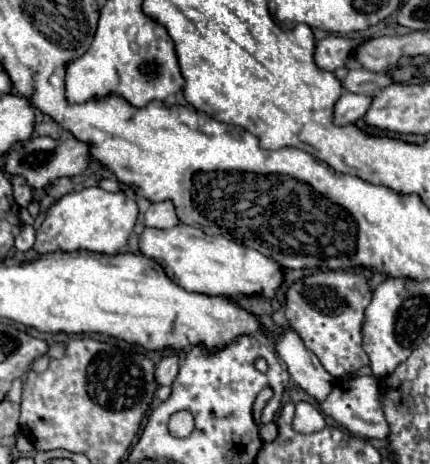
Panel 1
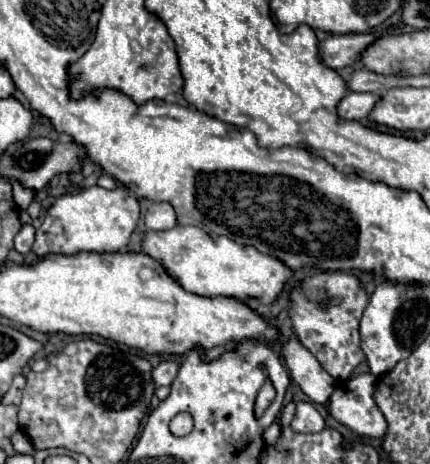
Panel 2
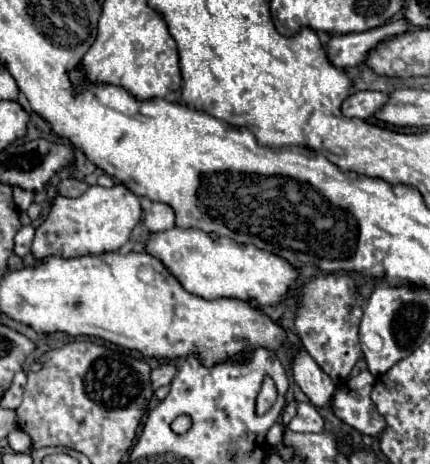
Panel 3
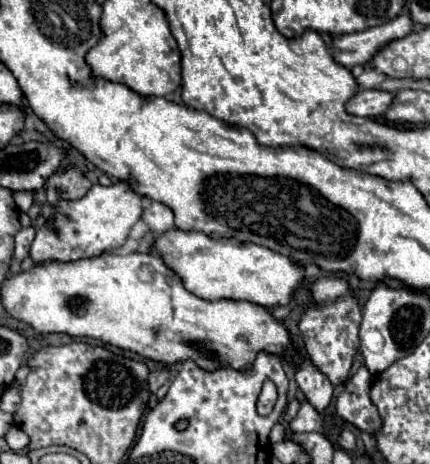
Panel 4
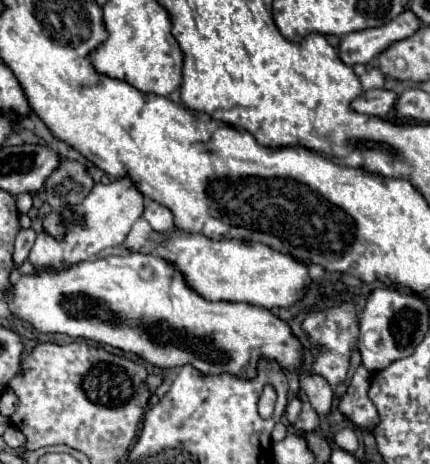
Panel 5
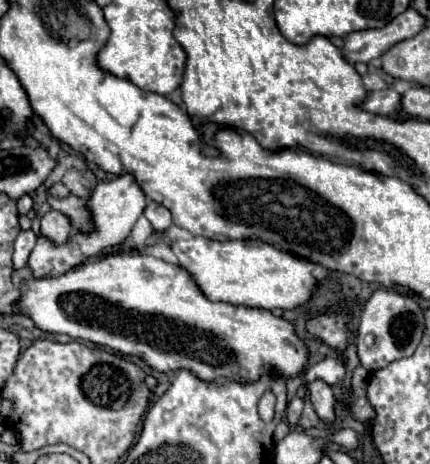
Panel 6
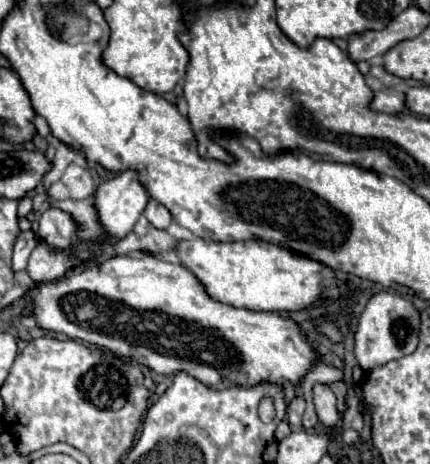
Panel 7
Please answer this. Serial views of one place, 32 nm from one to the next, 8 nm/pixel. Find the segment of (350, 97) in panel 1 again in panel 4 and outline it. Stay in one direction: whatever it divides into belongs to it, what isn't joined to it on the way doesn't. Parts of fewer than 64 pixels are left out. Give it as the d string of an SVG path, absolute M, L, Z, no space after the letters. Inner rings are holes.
M360 90L356 92L348 104L346 104L346 112L352 116L362 116L362 118L378 118L386 112L388 104L392 102L392 94L390 92L382 92L382 90Z

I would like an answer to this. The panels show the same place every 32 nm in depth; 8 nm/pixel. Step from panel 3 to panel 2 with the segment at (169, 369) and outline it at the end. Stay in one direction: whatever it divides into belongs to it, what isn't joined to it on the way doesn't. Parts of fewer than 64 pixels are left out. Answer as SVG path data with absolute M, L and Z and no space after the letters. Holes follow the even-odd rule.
M170 358L170 360L160 362L160 364L154 368L152 378L154 378L156 386L170 386L172 380L174 380L174 376L176 376L176 372L178 372L178 362L176 362L174 358Z

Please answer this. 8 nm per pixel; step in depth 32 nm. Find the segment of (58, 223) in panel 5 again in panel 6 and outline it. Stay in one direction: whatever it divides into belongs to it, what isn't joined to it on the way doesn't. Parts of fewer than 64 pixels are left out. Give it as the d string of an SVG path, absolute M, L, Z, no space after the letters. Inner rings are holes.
M56 210L46 212L40 222L42 222L42 234L48 236L50 240L54 240L56 244L64 244L72 232L70 220Z

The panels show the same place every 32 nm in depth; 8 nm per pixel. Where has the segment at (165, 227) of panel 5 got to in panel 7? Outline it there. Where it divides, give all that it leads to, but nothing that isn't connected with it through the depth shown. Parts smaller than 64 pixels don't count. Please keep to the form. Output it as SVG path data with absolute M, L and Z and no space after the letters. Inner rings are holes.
M150 200L146 210L144 210L144 216L150 220L150 224L158 230L166 230L172 222L172 214L168 212L168 208L164 208L160 202L156 200Z

